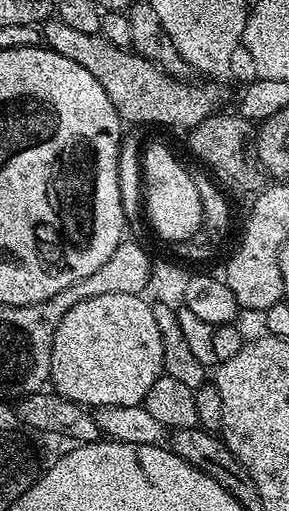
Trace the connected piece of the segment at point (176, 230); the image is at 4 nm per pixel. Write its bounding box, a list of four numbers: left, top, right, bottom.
[144,143,202,245]

